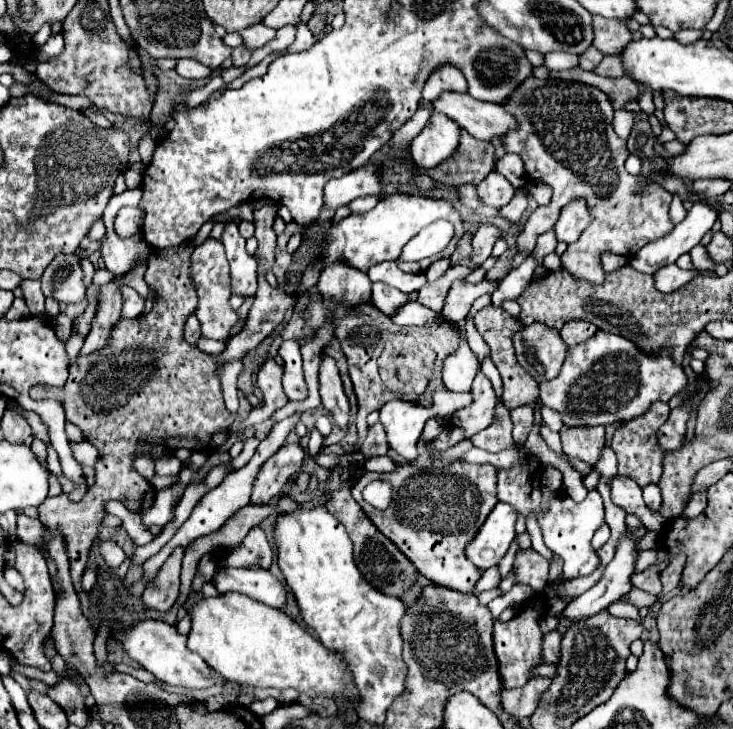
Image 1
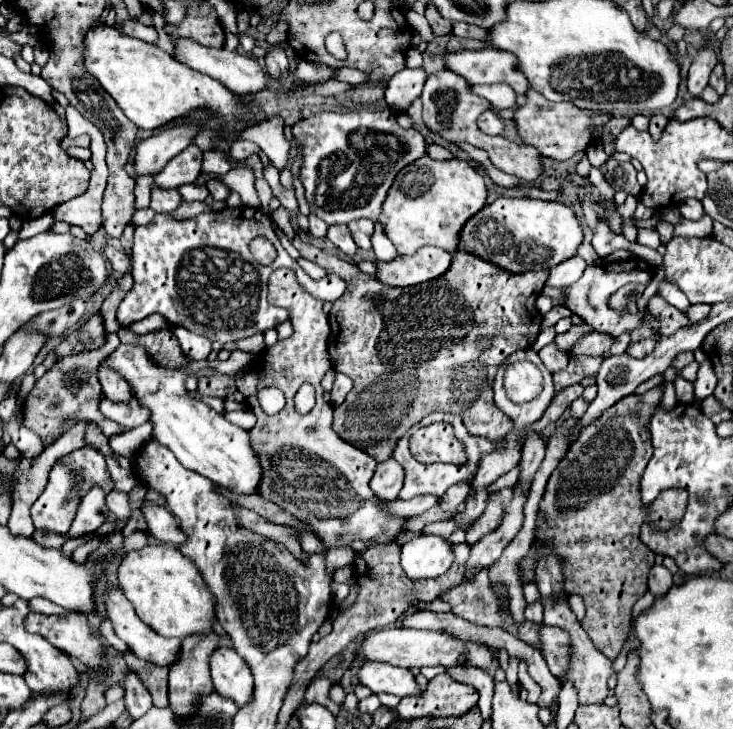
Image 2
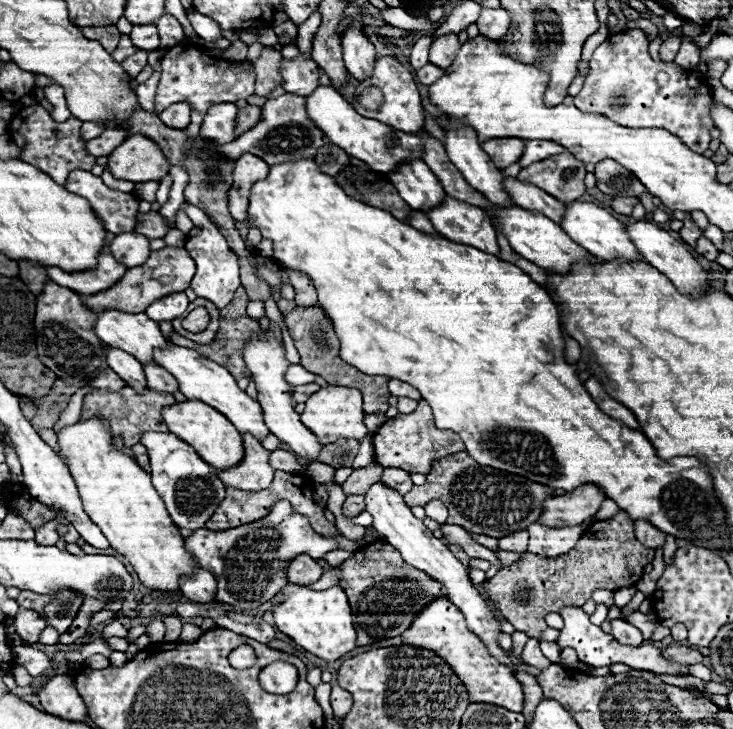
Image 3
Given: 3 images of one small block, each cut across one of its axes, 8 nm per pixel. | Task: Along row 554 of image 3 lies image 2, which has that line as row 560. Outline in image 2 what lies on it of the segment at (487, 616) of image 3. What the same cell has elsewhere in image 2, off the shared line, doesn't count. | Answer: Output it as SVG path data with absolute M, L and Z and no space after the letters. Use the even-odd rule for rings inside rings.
M422 534L402 546L402 568L412 580L442 576L454 562L452 542L434 534Z

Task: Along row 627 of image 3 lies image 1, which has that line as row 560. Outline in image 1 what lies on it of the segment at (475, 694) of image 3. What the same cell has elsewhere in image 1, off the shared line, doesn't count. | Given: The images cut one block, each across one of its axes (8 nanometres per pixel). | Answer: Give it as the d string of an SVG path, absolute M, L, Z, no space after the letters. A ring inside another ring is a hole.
M454 462L452 466L446 468L428 468L428 470L418 470L412 468L410 464L404 464L404 468L392 474L364 472L352 484L352 496L354 500L358 500L358 504L372 520L372 524L404 552L404 556L416 566L416 570L422 576L446 588L472 592L482 572L466 560L464 546L468 540L476 536L478 528L484 524L486 516L498 502L496 468L492 464ZM372 478L392 482L396 494L400 496L400 500L396 500L384 512L372 508L362 498L362 488Z

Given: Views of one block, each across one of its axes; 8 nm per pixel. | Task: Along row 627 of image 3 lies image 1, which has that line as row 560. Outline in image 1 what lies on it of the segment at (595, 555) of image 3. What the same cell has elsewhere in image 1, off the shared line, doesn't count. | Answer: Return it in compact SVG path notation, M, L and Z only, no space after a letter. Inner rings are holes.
M532 548L518 550L512 570L516 584L526 584L536 592L548 584L549 563Z

